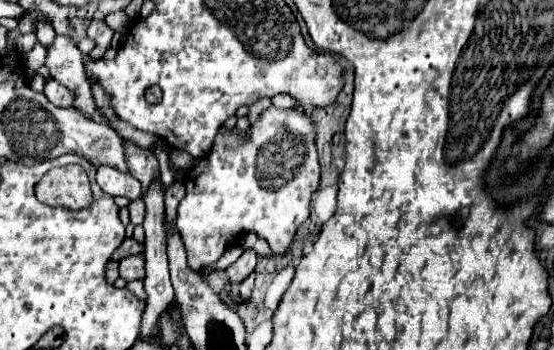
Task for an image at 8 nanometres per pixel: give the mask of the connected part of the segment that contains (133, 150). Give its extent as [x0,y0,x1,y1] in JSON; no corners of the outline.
[126,141,158,191]

